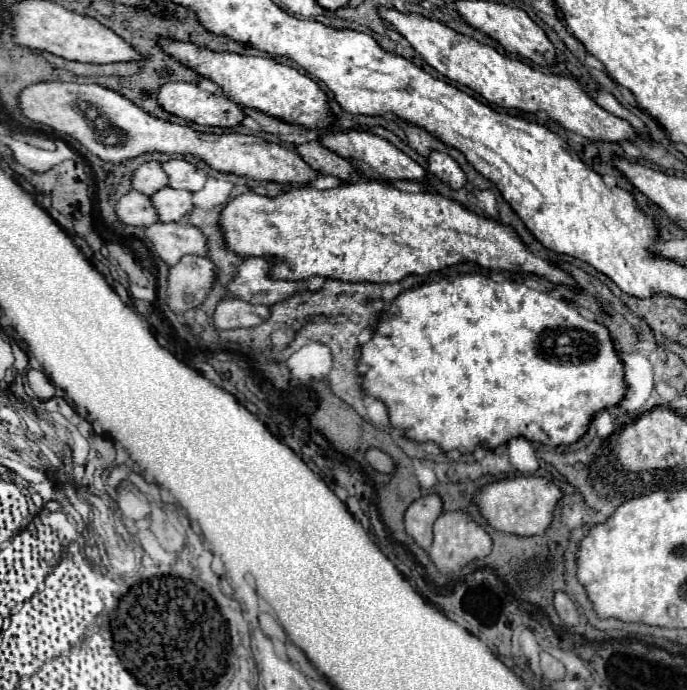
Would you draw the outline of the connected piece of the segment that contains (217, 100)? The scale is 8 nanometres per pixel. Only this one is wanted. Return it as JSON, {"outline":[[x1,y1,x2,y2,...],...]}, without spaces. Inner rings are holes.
{"outline":[[169,82,157,92,159,106,173,116,201,126,237,126,245,112,227,96,215,96,189,82]]}

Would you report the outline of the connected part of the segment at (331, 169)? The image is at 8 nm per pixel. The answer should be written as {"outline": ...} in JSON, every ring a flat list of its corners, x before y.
{"outline":[[319,140,299,144,299,146,295,146,295,150,313,170,317,170,325,176,335,176,345,182,349,178,349,174,353,172,353,164,349,160,345,160,339,154,335,154,333,150,321,146]]}

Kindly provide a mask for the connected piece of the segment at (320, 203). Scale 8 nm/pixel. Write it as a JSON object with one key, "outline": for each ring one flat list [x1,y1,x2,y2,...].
{"outline":[[359,180,355,184,345,182,345,184,341,184,337,188,329,188,329,190,317,190,313,186,303,186,303,188,291,188,291,190,283,192,283,194,279,194,279,196,265,196,265,194,257,194,257,192,249,190,249,192,243,192,243,194,235,196,231,202,225,204,225,208,221,210,221,216,219,216,219,228,223,232,225,246,231,252,235,252,235,254,239,254,243,258,251,258,251,256,269,258,273,262,273,266,269,270,269,276,277,278,277,280,305,280,309,276,323,276,323,278,335,278,335,280,347,280,347,282,399,282,401,278,405,278,409,274,429,274,429,272,437,272,437,270,441,270,445,266,453,266,453,264,459,264,459,262,473,262,473,264,477,264,477,266,481,266,485,270,529,272,529,274,543,276,543,278,547,278,553,284,565,284,565,286,571,286,575,290,579,288,571,274,567,274,559,266,549,264,547,260,543,260,537,254,533,254,511,226,495,222,495,220,485,218,485,216,479,216,479,214,463,208,459,202,455,202,451,198,445,198,445,196,441,196,437,192,403,192,403,190,397,190,395,186,391,186,387,182]]}

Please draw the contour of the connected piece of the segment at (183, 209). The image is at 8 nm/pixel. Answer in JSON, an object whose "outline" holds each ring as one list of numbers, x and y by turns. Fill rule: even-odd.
{"outline":[[169,186,157,190,157,194,151,196,151,202,161,222,179,222,187,212,193,210,191,192,175,190]]}

